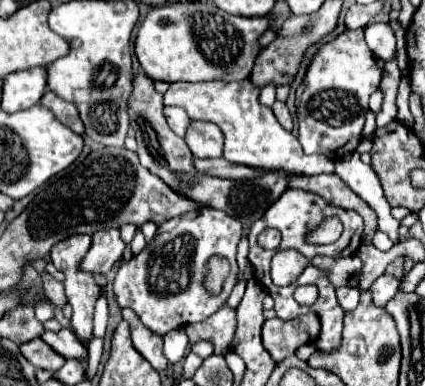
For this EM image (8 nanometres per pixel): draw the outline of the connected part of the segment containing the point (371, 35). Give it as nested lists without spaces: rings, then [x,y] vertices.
[[[373,22],[365,28],[367,46],[381,60],[391,60],[395,52],[395,32],[389,22]]]

